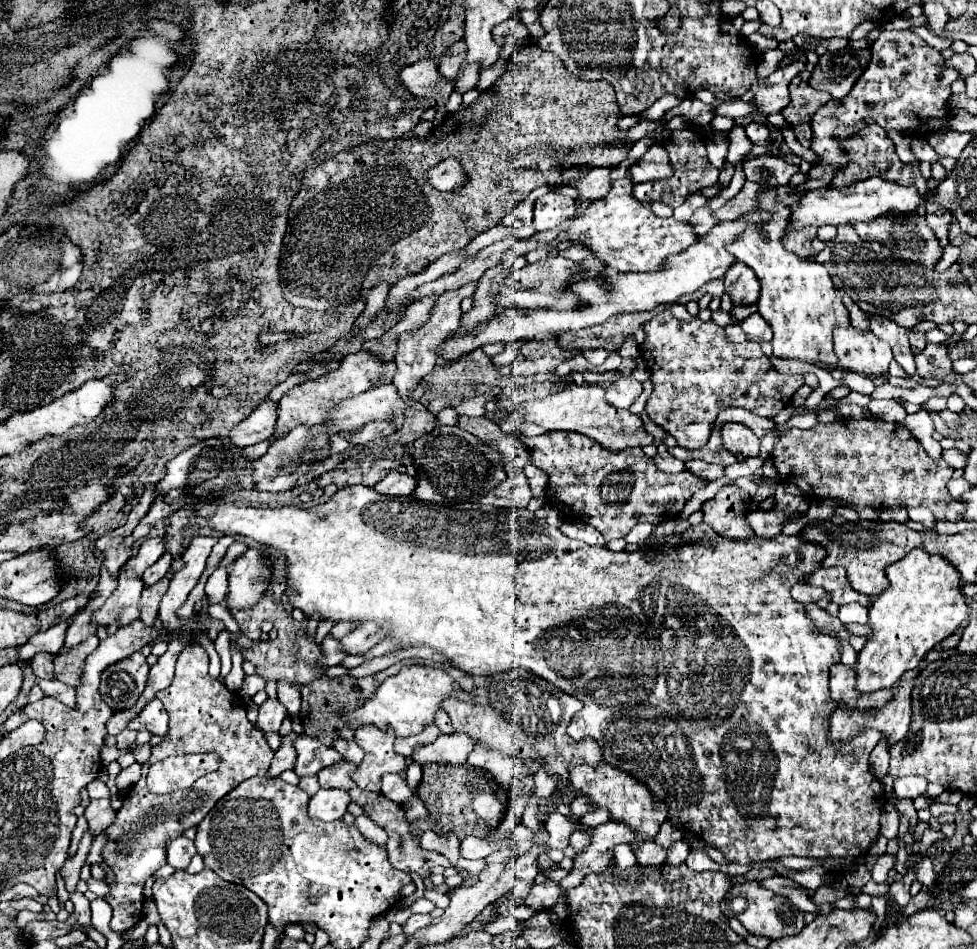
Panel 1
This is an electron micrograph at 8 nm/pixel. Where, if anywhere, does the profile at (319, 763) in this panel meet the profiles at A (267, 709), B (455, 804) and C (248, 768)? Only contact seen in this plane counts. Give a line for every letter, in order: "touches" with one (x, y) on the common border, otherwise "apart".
A: apart
B: apart
C: apart

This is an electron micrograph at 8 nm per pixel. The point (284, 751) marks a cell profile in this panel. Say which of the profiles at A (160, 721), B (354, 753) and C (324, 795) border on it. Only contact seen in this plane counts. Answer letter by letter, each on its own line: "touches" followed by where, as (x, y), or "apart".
A: apart
B: apart
C: apart

